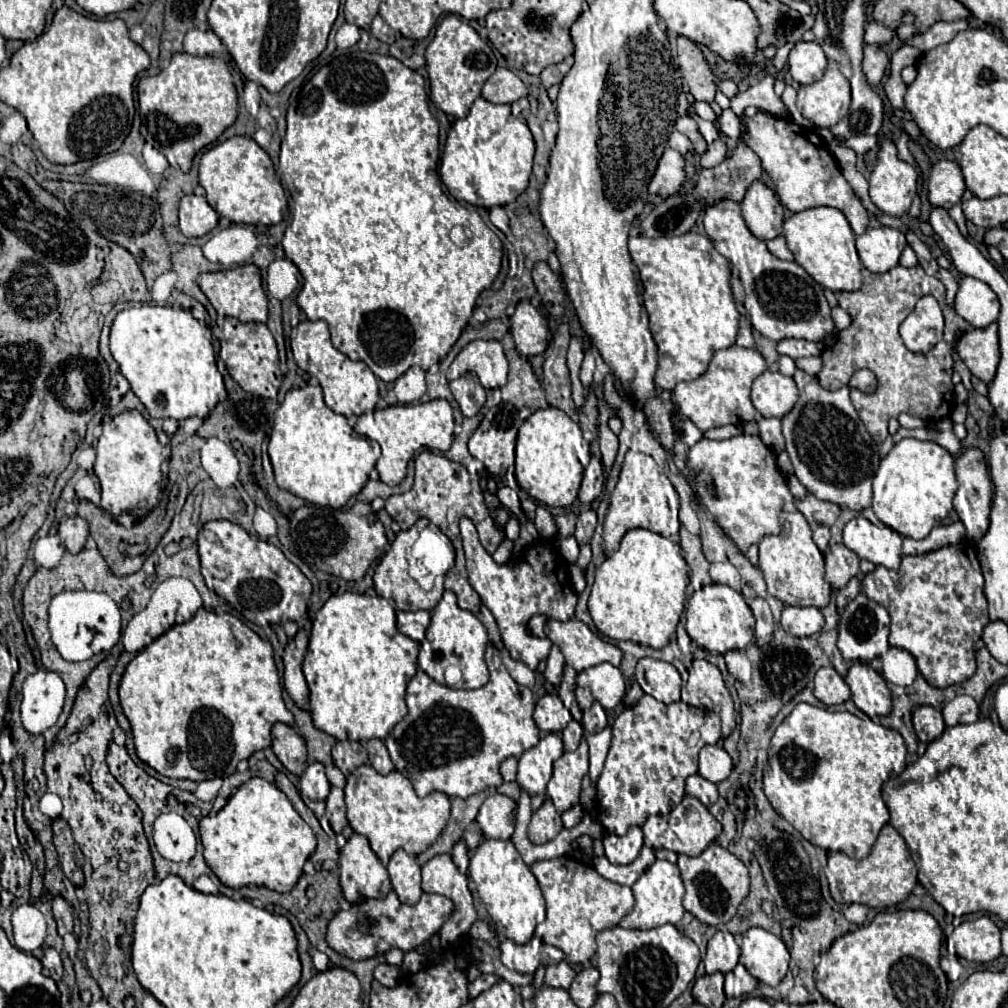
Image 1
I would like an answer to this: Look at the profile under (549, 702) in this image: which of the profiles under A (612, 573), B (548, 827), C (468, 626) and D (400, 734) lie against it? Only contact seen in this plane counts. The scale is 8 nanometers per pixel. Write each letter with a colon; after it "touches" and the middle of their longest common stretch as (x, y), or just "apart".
A: apart
B: apart
C: apart
D: touches (534, 720)

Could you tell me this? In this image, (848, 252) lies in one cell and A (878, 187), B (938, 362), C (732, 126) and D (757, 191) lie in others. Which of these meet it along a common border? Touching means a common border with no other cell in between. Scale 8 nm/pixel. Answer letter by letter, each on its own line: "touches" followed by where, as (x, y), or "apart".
A: apart
B: touches (855, 289)
C: apart
D: touches (782, 227)

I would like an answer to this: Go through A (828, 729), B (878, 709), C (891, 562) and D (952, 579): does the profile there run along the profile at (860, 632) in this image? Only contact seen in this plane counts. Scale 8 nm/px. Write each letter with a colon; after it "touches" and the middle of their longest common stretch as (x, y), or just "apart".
A: apart
B: touches (863, 663)
C: apart
D: touches (886, 611)

